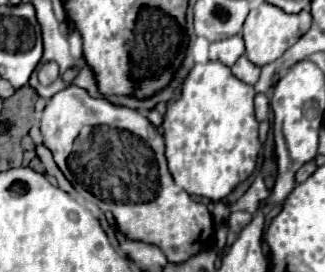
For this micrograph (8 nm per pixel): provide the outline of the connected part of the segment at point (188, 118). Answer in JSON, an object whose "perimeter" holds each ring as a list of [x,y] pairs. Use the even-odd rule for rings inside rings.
{"perimeter":[[[209,61],[195,65],[183,85],[179,101],[167,103],[163,117],[165,155],[175,183],[189,195],[221,201],[253,173],[261,149],[253,97],[253,87],[239,81],[227,65]]]}

